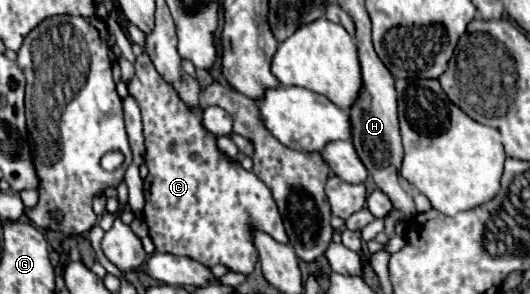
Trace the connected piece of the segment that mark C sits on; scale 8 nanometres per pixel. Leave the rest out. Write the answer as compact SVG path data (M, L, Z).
M142 52L136 58L134 68L136 68L136 76L128 84L128 92L136 98L142 112L144 138L146 138L144 162L148 166L148 178L144 180L144 196L146 196L144 222L150 228L150 238L156 246L156 252L186 256L204 266L222 264L230 272L238 272L244 276L252 274L254 264L258 260L258 252L252 244L250 224L254 228L268 232L274 240L288 244L288 236L280 212L270 194L270 188L254 172L244 170L238 162L224 160L224 156L218 152L214 144L214 136L206 132L206 128L200 122L202 110L198 112L198 116L194 116L194 112L186 112L186 108L182 108L182 102L178 100L174 88L170 88L170 84L162 80L162 76L156 72L146 52Z

